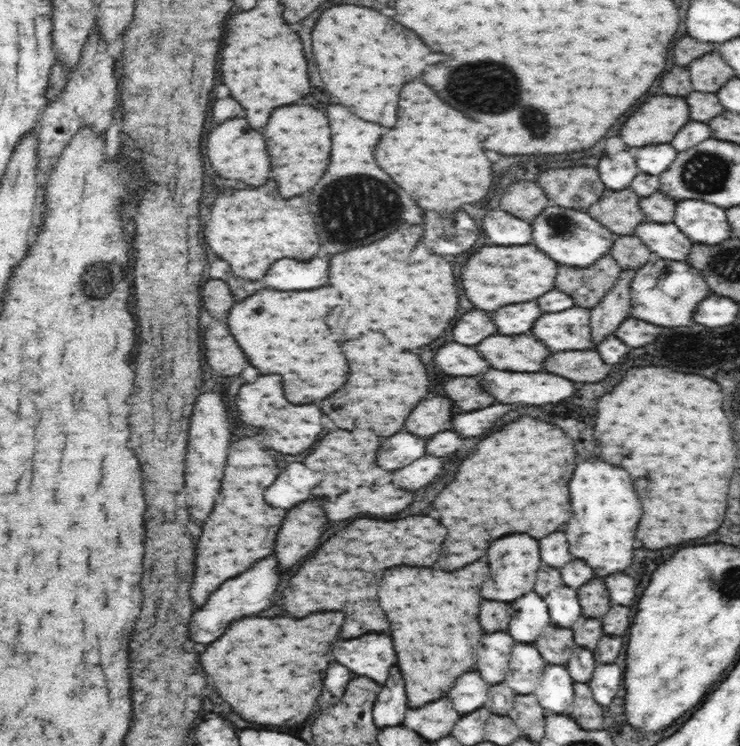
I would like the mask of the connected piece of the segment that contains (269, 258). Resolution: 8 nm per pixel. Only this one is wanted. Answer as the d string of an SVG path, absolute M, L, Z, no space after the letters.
M268 182L254 190L226 188L218 194L210 222L204 226L204 238L208 246L232 266L232 272L240 278L260 280L264 272L280 258L312 260L318 250L318 230L310 214L308 200L302 196L284 200L276 190L276 182Z

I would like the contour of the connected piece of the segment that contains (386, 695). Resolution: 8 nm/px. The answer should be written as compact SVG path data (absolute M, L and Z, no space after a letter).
M394 666L374 704L374 722L380 728L398 726L398 724L402 724L406 710L408 710L408 702L406 702L404 678L402 678L400 670Z

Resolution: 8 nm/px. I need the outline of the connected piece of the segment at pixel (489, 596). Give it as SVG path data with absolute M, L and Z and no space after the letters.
M528 534L504 536L500 540L494 540L488 548L488 564L490 564L492 580L488 580L482 586L482 596L486 600L500 600L500 602L512 602L520 598L524 590L534 588L536 572L540 568L540 560L536 558L538 558L538 542Z

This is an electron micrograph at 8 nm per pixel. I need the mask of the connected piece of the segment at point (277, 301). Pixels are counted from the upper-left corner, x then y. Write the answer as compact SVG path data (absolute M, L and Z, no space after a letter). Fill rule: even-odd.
M332 286L302 290L302 292L280 292L280 290L260 290L248 296L244 302L232 306L228 316L228 326L236 342L242 346L250 364L264 370L264 374L280 374L284 384L286 400L292 404L310 404L312 400L326 398L340 390L348 378L348 362L338 346L338 342L320 338L312 334L310 340L294 336L294 328L302 328L304 320L324 320L334 308L338 292ZM312 348L324 348L322 358L306 358Z

